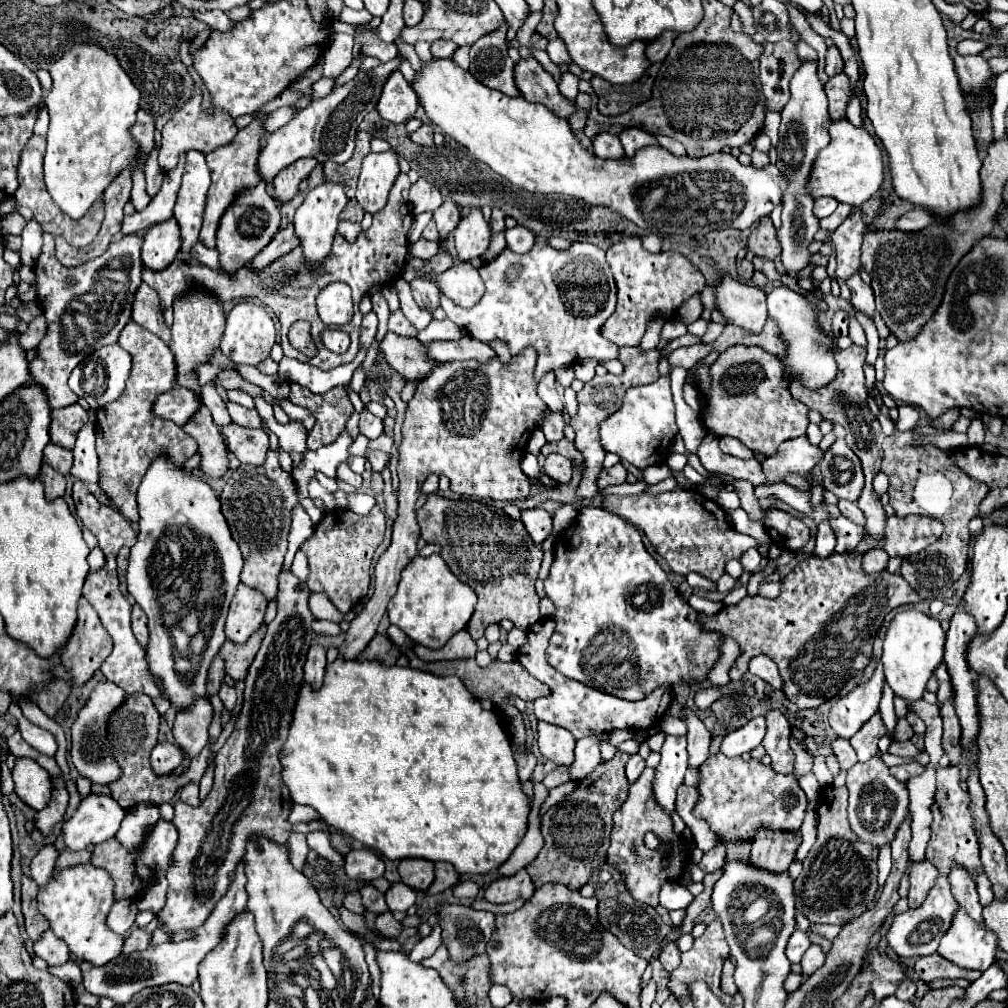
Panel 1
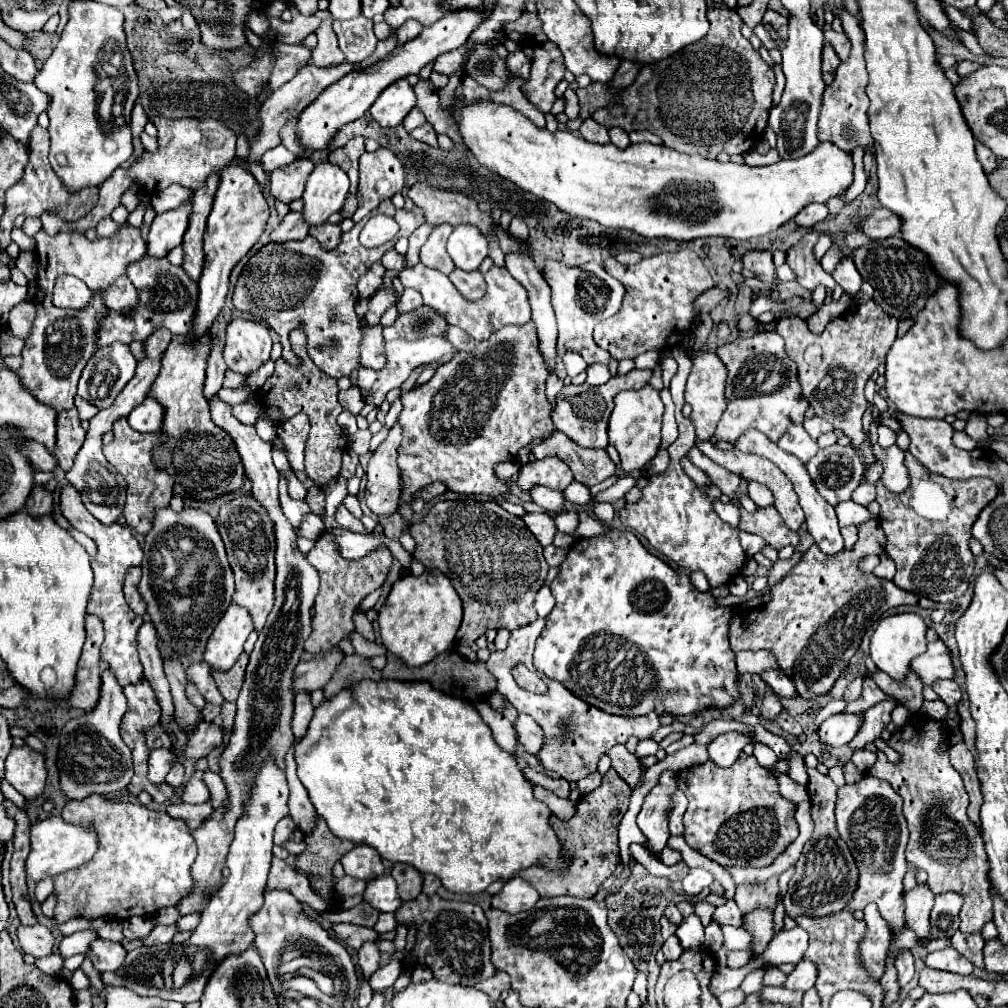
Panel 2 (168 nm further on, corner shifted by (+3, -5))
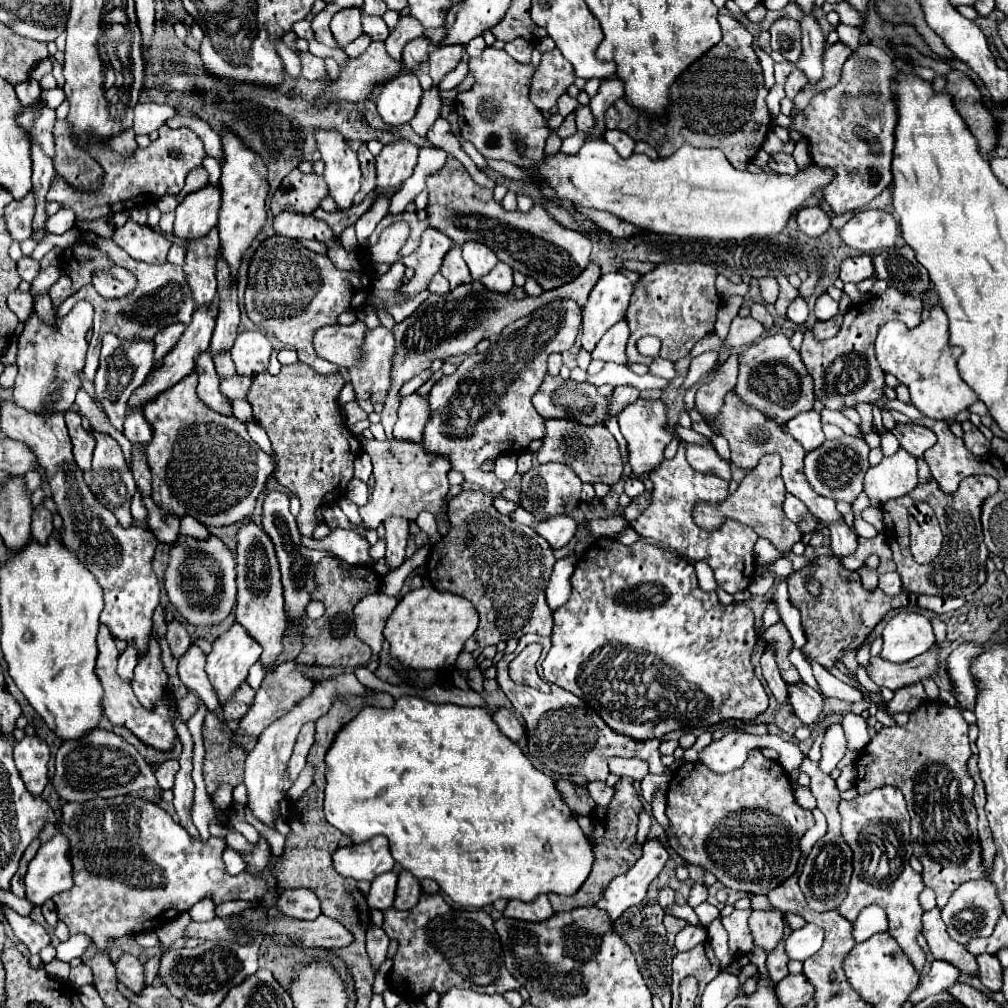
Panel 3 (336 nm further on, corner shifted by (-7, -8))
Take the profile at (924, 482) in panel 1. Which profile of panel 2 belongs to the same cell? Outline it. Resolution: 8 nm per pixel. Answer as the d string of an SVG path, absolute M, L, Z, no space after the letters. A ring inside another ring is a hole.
M906 454L906 466L912 484L904 494L888 494L884 486L876 484L876 502L880 504L878 522L888 536L886 554L898 568L894 584L934 602L952 602L966 592L974 572L976 562L968 546L972 524L982 508L992 502L998 488L990 478L948 480L928 474L928 470L910 454ZM918 484L920 488L916 488Z

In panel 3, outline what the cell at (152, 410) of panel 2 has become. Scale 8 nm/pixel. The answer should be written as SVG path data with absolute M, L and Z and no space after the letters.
M134 411L124 421L124 435L130 439L130 443L146 443L150 441L150 423L146 417L142 417L142 411Z

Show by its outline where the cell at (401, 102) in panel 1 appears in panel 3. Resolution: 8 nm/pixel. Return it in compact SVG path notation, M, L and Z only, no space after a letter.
M414 73L398 75L398 79L388 81L376 97L378 113L386 125L404 125L410 123L420 105L422 87Z

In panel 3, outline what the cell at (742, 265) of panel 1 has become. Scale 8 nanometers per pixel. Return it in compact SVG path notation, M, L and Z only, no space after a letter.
M754 303L754 305L750 307L750 315L752 315L756 321L764 323L764 327L766 327L766 329L774 323L774 321L772 321L772 315L768 313L768 309L766 309L762 303Z

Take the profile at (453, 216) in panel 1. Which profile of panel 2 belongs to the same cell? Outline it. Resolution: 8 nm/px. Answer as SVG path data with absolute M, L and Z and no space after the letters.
M440 224L440 226L434 228L428 242L420 250L420 262L422 264L426 264L430 268L436 268L444 274L450 274L456 268L454 262L448 258L448 252L446 252L446 240L448 240L452 230L454 228L448 226L448 224Z

